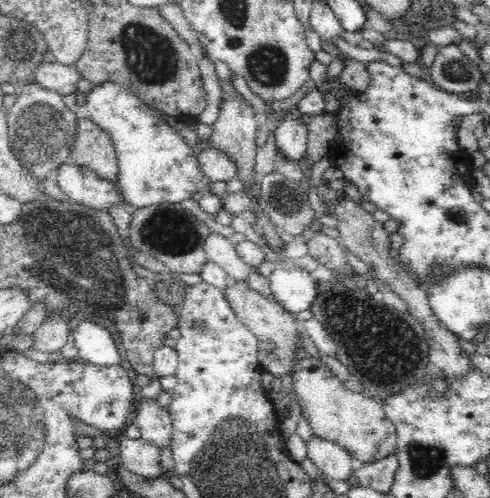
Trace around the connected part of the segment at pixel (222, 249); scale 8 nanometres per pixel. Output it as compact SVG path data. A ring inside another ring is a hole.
M210 232L204 242L204 252L210 261L227 272L228 280L246 282L250 267L238 256L235 245L226 237Z

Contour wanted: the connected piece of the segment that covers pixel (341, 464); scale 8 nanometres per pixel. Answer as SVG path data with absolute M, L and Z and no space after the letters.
M314 437L307 442L307 451L307 457L316 463L320 472L328 479L347 481L358 468L355 457L334 442Z

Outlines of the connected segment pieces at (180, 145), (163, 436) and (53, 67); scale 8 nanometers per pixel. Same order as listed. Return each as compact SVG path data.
M116 83L96 84L88 92L86 97L89 119L97 124L111 138L114 145L118 168L118 191L119 198L130 208L154 207L162 203L179 203L191 198L200 191L210 188L211 180L201 169L197 156L193 154L191 146L179 135L178 131L168 122L162 119L160 112L150 110L148 104L144 103L133 92Z
M140 395L134 424L140 428L142 440L158 449L171 447L172 421L167 409L162 408L157 400L148 400Z
M44 60L34 70L35 80L44 88L53 90L62 97L76 92L81 76L73 66L64 66L58 62Z

